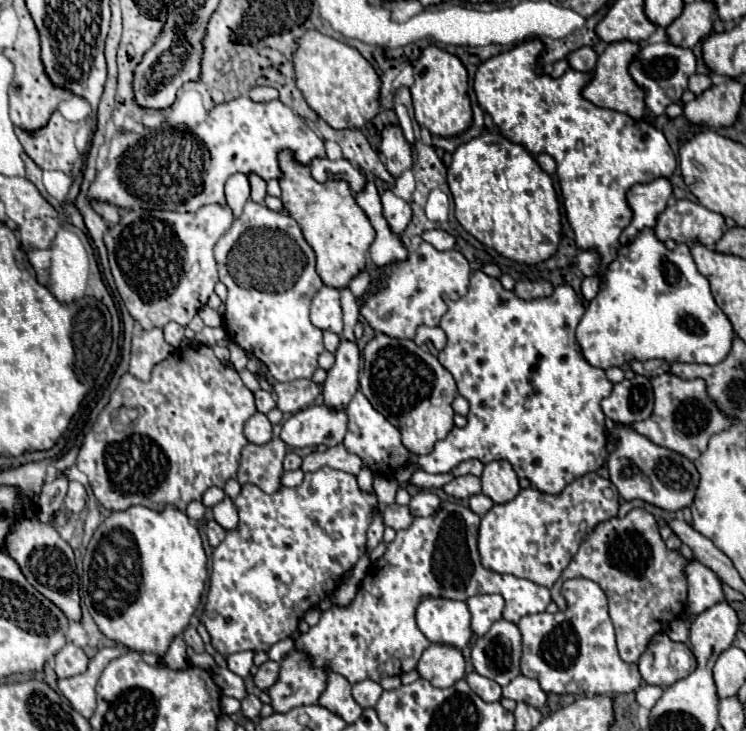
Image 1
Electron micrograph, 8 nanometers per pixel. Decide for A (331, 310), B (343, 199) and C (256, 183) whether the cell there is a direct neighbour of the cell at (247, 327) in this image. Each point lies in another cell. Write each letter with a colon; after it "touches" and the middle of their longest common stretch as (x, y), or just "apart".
A: touches (309, 309)
B: touches (307, 242)
C: touches (256, 202)

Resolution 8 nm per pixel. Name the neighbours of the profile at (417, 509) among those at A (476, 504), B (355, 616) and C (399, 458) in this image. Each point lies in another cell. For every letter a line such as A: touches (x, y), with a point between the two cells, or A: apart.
A: apart
B: touches (430, 514)
C: apart

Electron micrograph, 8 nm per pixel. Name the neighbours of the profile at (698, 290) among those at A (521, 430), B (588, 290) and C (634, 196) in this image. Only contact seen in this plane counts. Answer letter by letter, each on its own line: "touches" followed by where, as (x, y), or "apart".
A: touches (580, 347)
B: touches (596, 294)
C: touches (637, 235)

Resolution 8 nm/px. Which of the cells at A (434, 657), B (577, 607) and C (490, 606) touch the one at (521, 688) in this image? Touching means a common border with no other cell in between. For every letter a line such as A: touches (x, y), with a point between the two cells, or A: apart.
A: apart
B: touches (538, 682)
C: apart

